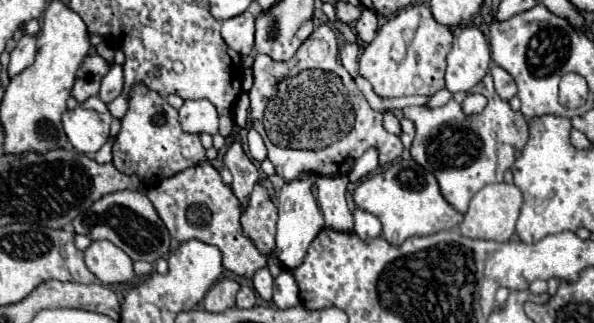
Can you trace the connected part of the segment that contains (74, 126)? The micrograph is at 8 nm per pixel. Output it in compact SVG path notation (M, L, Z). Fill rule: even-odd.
M92 96L86 102L78 104L74 110L66 110L62 114L64 132L72 144L72 148L80 154L96 154L110 136L112 116L106 104Z

